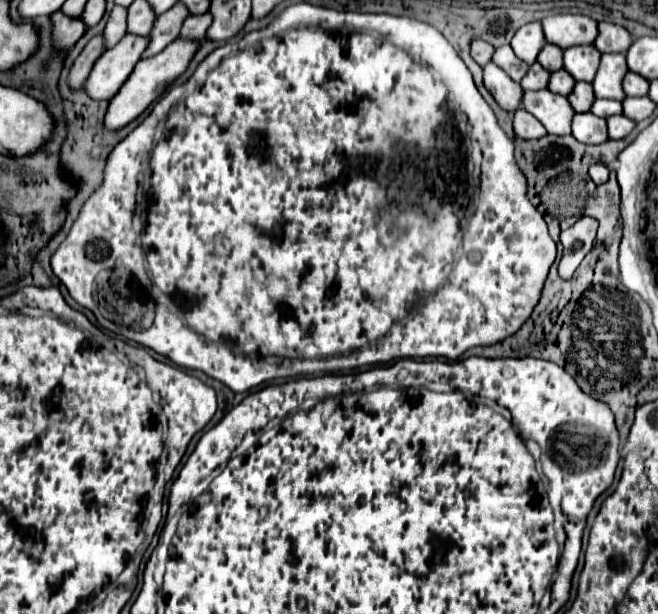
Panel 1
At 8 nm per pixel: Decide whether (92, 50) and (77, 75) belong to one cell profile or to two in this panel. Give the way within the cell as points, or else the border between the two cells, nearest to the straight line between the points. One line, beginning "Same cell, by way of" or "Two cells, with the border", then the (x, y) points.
Same cell, by way of (86, 63)

